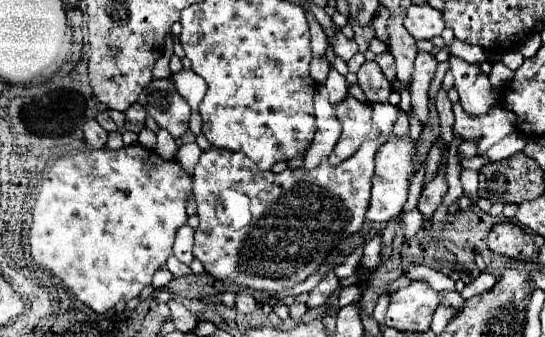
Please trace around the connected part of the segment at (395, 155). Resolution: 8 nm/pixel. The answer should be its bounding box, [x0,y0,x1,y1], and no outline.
[367,138,419,222]

